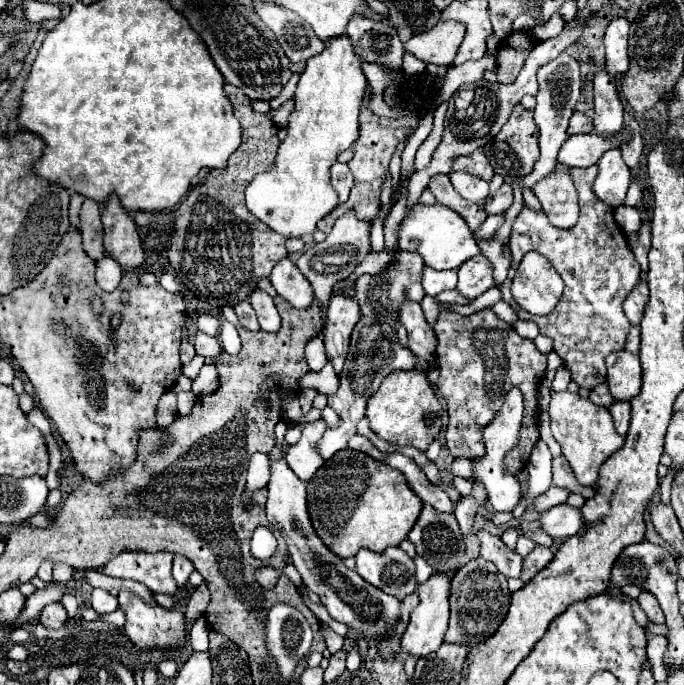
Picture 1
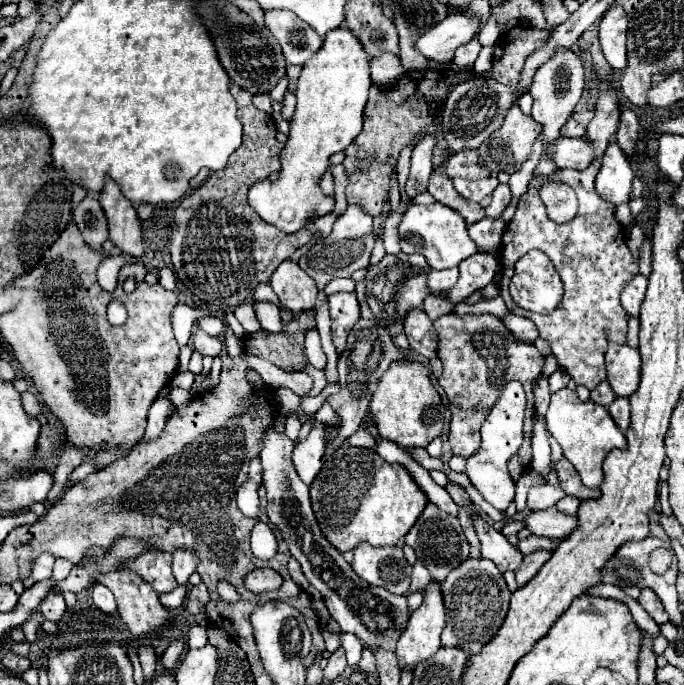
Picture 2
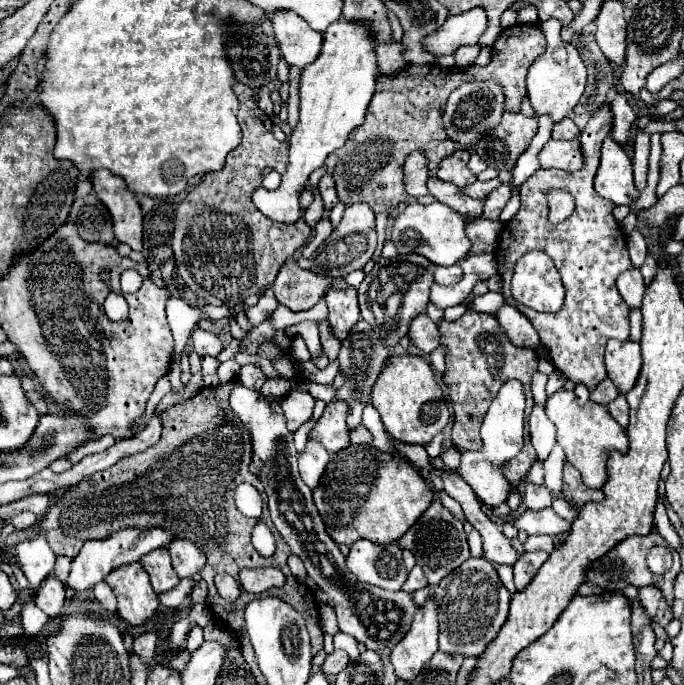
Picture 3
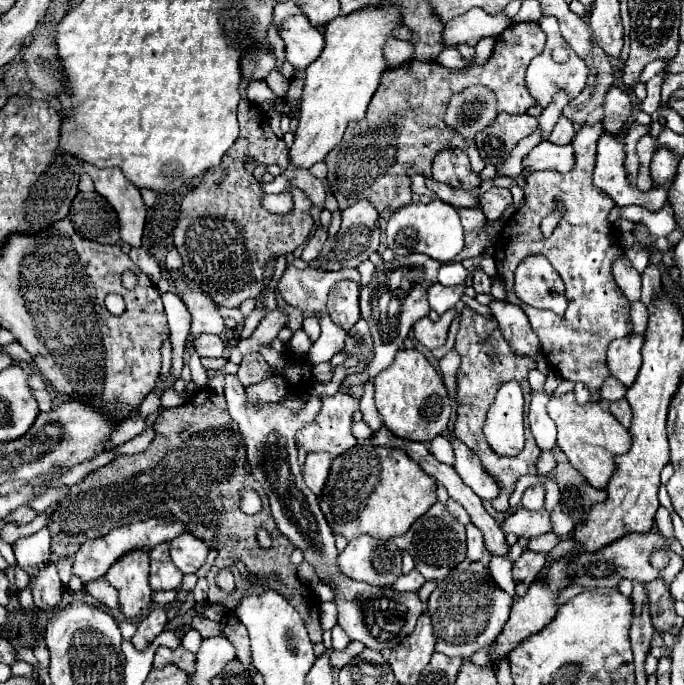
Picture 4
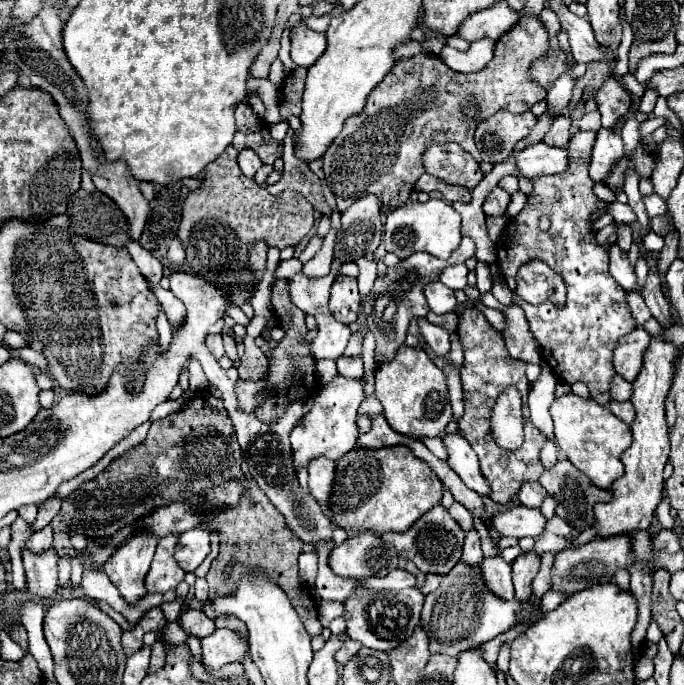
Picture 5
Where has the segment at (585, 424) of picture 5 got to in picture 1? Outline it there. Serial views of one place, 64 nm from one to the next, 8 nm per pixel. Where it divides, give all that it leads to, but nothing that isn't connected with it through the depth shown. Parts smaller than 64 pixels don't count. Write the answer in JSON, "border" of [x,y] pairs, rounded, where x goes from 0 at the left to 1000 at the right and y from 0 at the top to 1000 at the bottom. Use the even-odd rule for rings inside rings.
{"border":[[[825,569],[807,572],[801,604],[807,634],[813,645],[822,651],[822,663],[833,674],[845,704],[854,709],[868,709],[874,704],[874,686],[880,674],[912,648],[912,639],[898,625],[892,601],[880,593],[871,593],[863,584],[848,581],[848,575]]]}

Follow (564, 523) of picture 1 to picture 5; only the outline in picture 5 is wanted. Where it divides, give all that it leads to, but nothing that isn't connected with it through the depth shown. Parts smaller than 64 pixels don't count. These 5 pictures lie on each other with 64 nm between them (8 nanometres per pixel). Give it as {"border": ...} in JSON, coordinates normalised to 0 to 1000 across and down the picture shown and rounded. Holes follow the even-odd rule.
{"border":[[[754,736],[737,747],[722,750],[716,759],[716,774],[722,774],[728,782],[778,782],[787,785],[798,768],[798,759],[789,745],[766,742],[763,736]]]}

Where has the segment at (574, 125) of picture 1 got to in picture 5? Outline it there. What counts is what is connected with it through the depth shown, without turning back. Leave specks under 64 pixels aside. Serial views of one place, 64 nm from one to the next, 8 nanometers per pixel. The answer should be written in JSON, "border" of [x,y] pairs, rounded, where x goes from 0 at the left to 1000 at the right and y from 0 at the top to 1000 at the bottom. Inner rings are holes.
{"border":[[[816,169],[792,207],[804,210],[804,213],[827,216],[830,204],[833,204],[833,172],[830,169]]]}

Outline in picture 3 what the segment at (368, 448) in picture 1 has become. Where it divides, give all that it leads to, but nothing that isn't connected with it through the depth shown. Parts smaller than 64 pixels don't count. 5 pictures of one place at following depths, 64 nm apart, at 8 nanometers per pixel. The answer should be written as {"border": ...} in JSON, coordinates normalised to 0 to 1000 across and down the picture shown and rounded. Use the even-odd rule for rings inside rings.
{"border":[[[532,619],[520,622],[520,625],[512,631],[512,639],[515,639],[515,645],[520,645],[520,648],[541,648],[541,645],[544,645],[544,634],[538,631],[538,625],[535,625]]]}

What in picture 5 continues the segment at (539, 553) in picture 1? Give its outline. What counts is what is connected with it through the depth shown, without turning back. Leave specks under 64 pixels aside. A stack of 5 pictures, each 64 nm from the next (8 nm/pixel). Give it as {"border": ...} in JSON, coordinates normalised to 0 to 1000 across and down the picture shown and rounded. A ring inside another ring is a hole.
{"border":[[[784,806],[760,809],[749,820],[749,850],[757,879],[772,879],[778,867],[778,847],[787,838],[789,829],[789,812]]]}

